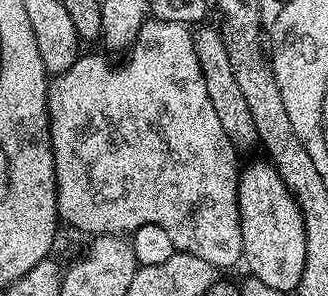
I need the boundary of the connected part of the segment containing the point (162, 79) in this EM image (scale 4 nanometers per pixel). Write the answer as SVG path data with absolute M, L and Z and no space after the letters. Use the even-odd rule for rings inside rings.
M151 18L143 23L141 32L137 32L137 40L126 51L120 66L114 66L102 53L80 53L73 68L65 68L65 72L54 75L47 83L47 111L49 112L49 128L51 129L51 147L55 161L55 179L57 180L57 208L59 217L75 230L88 236L118 235L130 236L137 228L145 224L157 224L157 228L165 228L169 240L173 240L176 251L199 256L213 267L240 265L243 257L241 244L241 220L237 192L239 191L239 171L241 162L235 159L236 147L232 146L225 128L221 128L221 120L217 120L217 111L209 101L209 91L205 88L205 76L201 76L201 64L197 60L195 35L192 27L186 22L166 22Z

